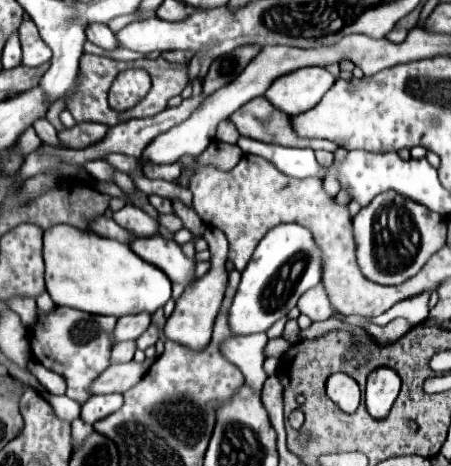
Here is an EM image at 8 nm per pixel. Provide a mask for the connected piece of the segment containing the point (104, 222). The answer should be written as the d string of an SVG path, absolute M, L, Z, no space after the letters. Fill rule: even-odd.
M100 215L98 219L94 219L94 223L90 223L90 231L102 237L108 237L108 239L116 239L120 243L128 243L132 239L132 235L126 229L122 229L114 219L106 215Z

